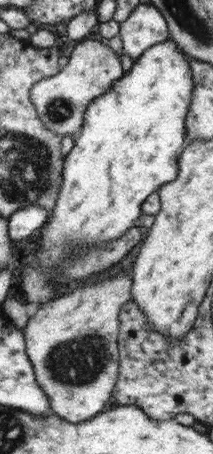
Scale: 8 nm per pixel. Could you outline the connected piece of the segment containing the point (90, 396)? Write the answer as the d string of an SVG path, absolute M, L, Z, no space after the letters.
M126 275L105 277L96 284L83 284L72 293L38 307L21 329L24 335L28 335L28 355L32 355L32 363L36 363L36 379L40 379L39 386L44 387L52 413L70 423L95 418L94 415L100 414L110 399L119 371L119 315L131 293L130 279Z

